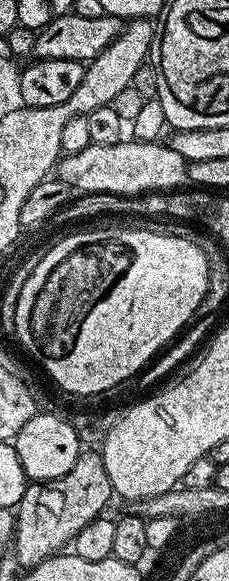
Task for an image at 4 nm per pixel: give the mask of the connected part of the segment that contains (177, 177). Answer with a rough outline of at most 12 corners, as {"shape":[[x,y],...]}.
{"shape":[[127,138],[64,155],[79,194],[182,189],[188,163],[170,143]]}

